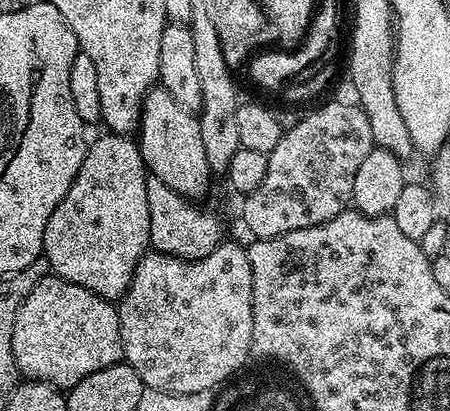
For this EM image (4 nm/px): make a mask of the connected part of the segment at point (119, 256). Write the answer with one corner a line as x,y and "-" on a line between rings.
124,134
107,135
108,136
102,137
101,140
91,141
91,143
88,144
88,153
84,155
82,166
78,170
78,174
74,178
70,190
62,198
62,202
59,206
50,214
50,218
46,222
46,230
44,231
44,251
42,256
45,261
48,259
48,264
52,267
49,269
51,269
55,275
61,276
63,280
74,282
94,294
103,296
105,300
116,302
128,291
128,287
132,281
132,275
138,266
138,262
145,256
150,248
148,242
148,235
150,234
150,210
146,202
146,190
148,189
149,177
146,175
144,159
140,156
137,141

